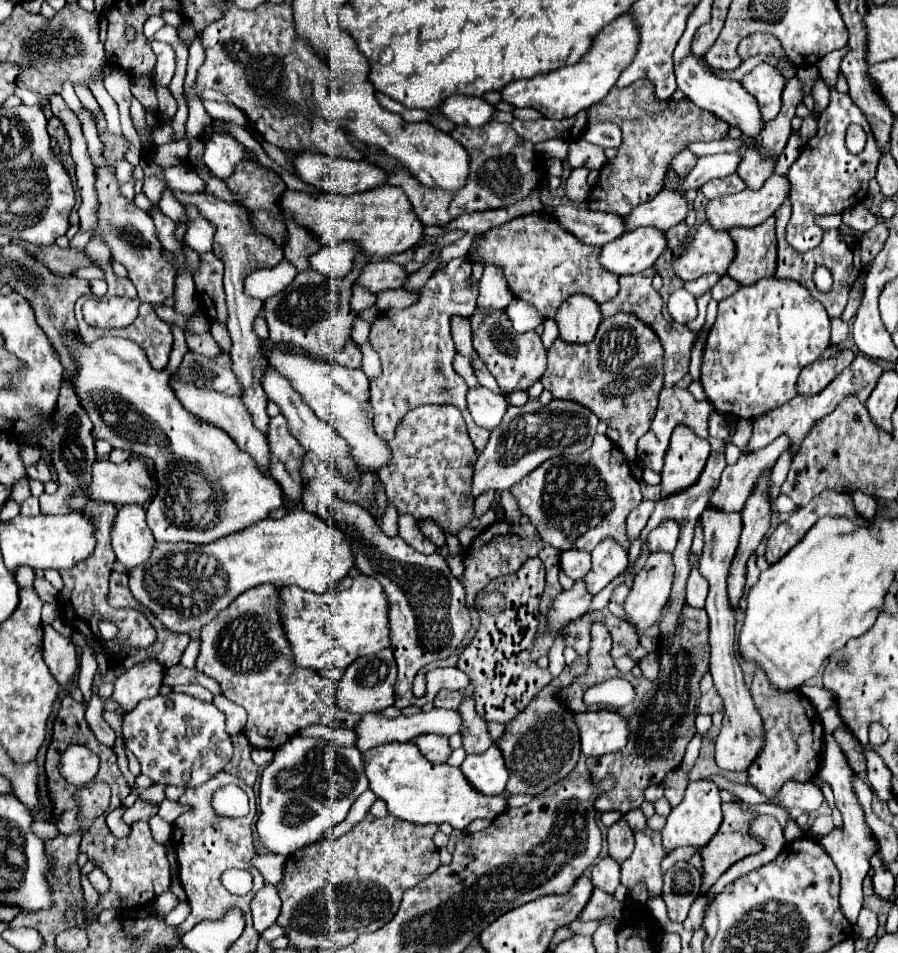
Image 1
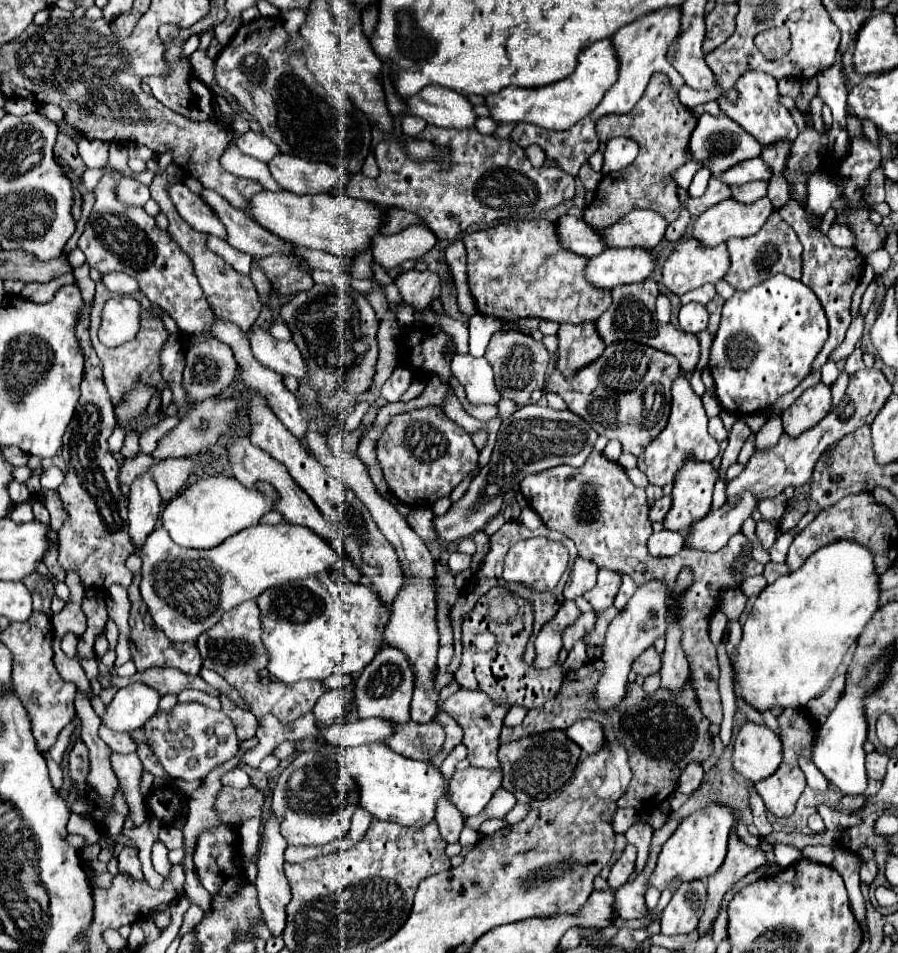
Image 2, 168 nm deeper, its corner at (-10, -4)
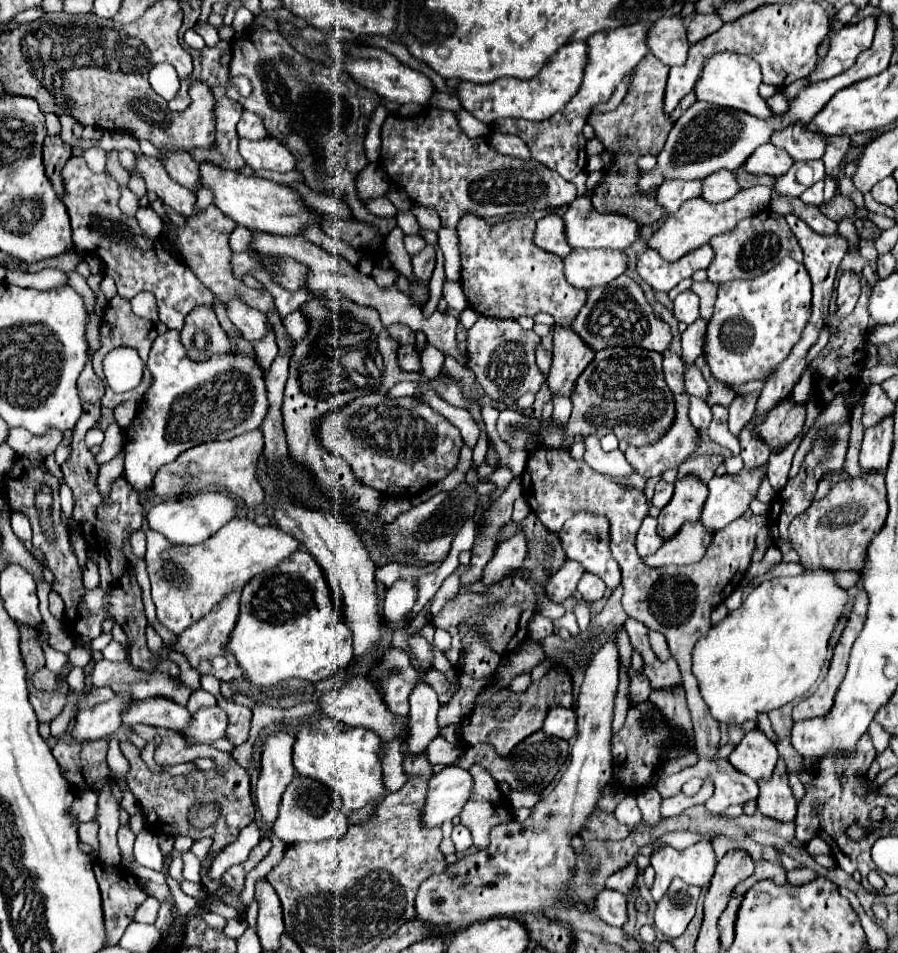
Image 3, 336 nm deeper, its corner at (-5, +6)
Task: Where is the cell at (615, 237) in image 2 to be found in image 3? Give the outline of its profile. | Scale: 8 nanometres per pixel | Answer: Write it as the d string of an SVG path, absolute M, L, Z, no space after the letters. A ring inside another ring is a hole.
M580 195L568 211L562 215L564 219L564 233L566 233L566 243L572 249L618 249L624 251L628 249L636 237L638 237L638 225L630 221L628 217L618 217L618 215L602 215L592 209L592 203L586 195Z

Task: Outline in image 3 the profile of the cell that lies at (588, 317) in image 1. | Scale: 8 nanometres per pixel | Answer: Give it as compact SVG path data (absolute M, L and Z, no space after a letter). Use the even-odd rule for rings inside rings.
M556 325L554 331L554 347L552 347L552 367L548 373L548 387L552 395L566 395L570 397L576 385L576 379L580 377L580 373L588 367L588 363L594 359L594 351L586 349L586 345L582 345L582 341L578 341L578 337L574 337L574 333L570 333L570 327L560 327Z

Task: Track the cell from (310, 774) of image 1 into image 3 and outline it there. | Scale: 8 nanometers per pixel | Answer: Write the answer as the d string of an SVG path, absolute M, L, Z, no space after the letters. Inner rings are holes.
M294 777L282 795L280 815L272 831L288 845L300 843L300 841L340 839L348 831L348 819L342 813L342 801L338 795L332 795L328 789L324 789L324 785L318 785L318 781Z

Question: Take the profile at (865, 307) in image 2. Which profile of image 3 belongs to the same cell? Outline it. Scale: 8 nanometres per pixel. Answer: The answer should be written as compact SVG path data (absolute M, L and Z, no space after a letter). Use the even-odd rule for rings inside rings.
M800 433L796 437L796 441L784 449L784 453L772 453L772 455L770 455L770 461L768 461L768 481L772 483L774 491L782 491L782 489L786 487L790 463L792 463L793 456L802 438L803 434Z

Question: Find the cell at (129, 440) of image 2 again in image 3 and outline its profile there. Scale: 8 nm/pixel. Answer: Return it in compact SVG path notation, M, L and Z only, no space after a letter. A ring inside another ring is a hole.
M126 401L114 409L114 417L122 429L130 427L134 413L136 413L136 401Z

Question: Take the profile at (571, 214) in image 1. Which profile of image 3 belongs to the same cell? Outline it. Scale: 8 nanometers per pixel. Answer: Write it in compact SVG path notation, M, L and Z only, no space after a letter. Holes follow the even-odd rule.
M550 213L536 221L534 231L534 245L540 249L554 253L558 257L566 257L572 249L566 247L566 235L562 233L562 217L556 213Z

